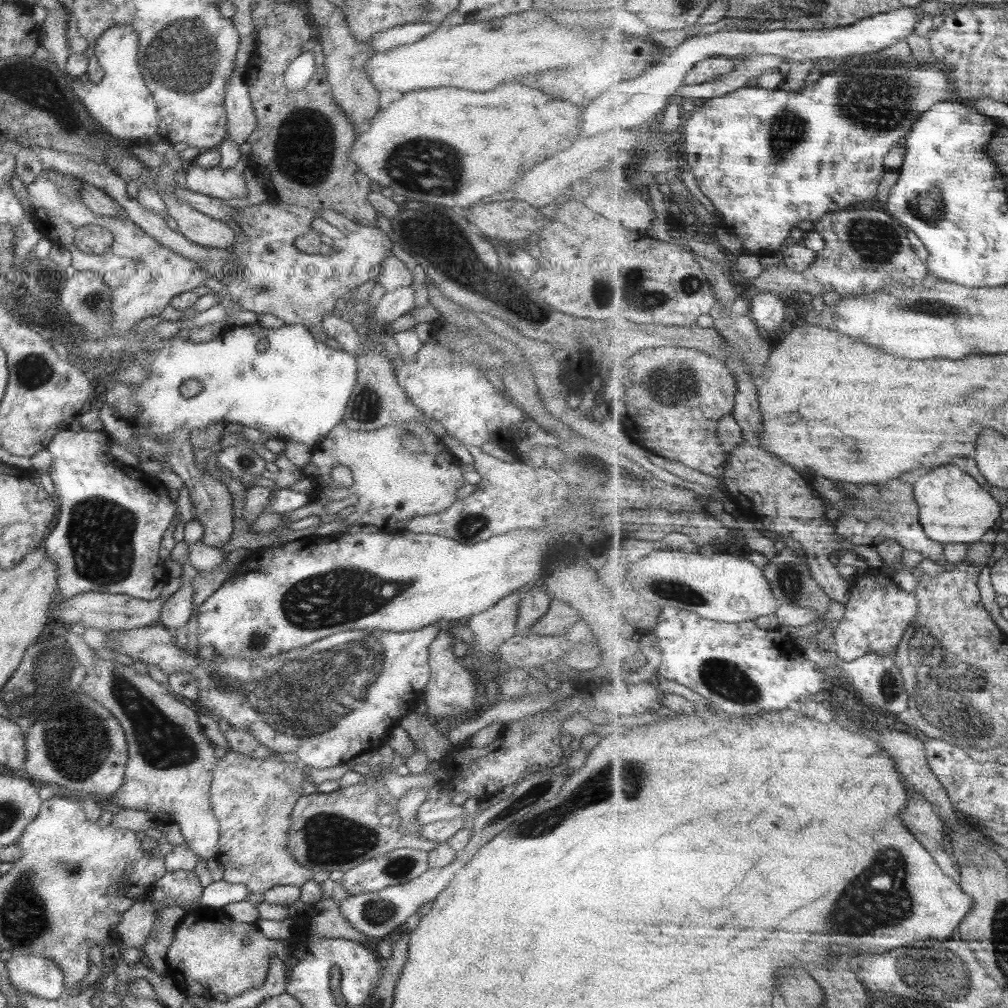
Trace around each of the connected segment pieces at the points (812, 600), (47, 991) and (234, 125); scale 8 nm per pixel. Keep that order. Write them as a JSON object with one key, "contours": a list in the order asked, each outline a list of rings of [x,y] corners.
{"contours":[[[[784,547],[779,551],[779,554],[772,559],[768,559],[768,563],[762,567],[764,575],[768,577],[769,584],[772,585],[774,596],[779,602],[789,603],[792,605],[807,607],[818,610],[820,620],[818,620],[817,628],[821,631],[817,632],[816,639],[821,645],[832,648],[832,642],[835,628],[830,629],[822,623],[824,614],[829,610],[831,599],[826,590],[820,585],[820,582],[812,575],[807,557],[801,557],[801,554],[793,548]]],[[[41,955],[11,956],[6,962],[10,985],[41,1000],[55,1000],[65,992],[63,975]]],[[[235,67],[225,85],[223,108],[226,116],[226,136],[237,146],[246,142],[246,138],[255,126],[255,115],[248,95],[248,84],[244,81],[244,67]]]]}

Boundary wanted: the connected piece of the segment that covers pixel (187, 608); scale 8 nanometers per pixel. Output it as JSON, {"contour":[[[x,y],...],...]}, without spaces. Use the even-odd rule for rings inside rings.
{"contour":[[[189,563],[180,565],[181,585],[177,590],[161,603],[157,624],[167,630],[169,628],[183,627],[193,608],[191,596],[193,596],[193,586],[191,580],[195,578],[197,571],[191,568]]]}

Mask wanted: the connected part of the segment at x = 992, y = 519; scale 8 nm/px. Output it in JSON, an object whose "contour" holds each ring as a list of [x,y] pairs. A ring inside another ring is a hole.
{"contour":[[[949,463],[941,465],[941,468],[933,468],[915,482],[920,523],[927,536],[943,544],[971,544],[991,536],[1004,505],[975,480],[975,475]]]}

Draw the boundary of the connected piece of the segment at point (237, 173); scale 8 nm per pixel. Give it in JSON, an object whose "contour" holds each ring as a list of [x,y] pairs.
{"contour":[[[191,165],[184,173],[185,188],[217,200],[245,199],[246,188],[243,175],[238,167],[201,168]]]}

